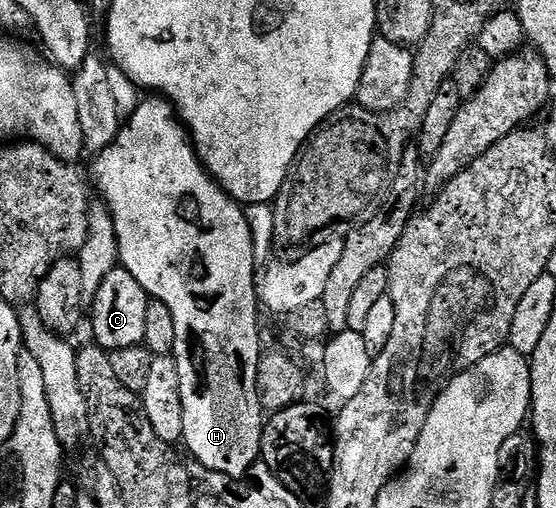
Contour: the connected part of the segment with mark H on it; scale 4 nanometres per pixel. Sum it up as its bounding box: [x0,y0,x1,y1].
[93,97,263,481]

